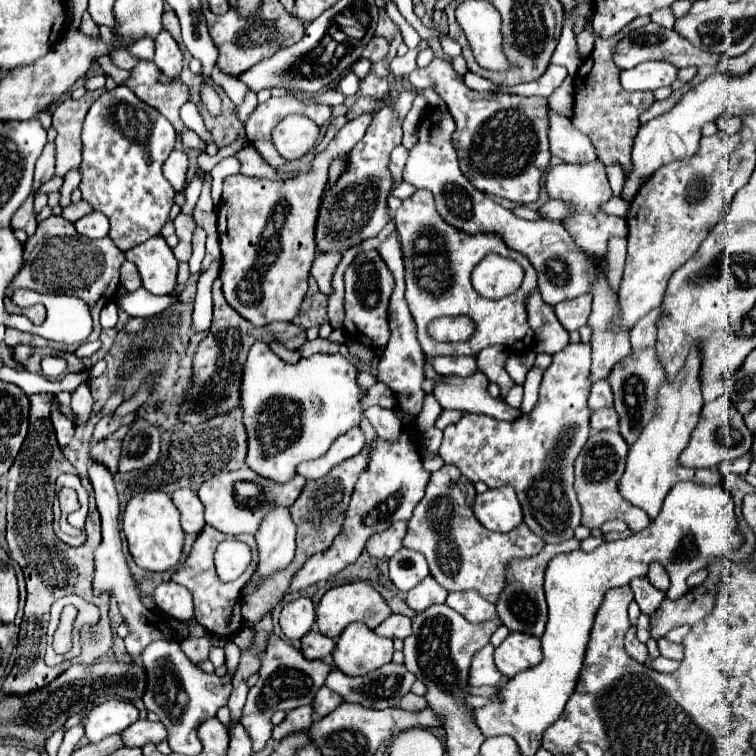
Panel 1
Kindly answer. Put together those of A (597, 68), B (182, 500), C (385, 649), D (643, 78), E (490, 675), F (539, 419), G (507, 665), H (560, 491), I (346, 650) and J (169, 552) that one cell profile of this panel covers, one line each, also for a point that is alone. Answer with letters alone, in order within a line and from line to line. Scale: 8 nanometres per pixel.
A
B
C I
D
E
F H
G
J

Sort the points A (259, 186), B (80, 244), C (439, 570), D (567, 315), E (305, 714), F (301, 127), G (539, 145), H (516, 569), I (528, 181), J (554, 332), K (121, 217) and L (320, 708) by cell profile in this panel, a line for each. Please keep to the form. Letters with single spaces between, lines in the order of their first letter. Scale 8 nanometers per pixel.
A
B
C
D
E
F
G I
H
J
K
L

